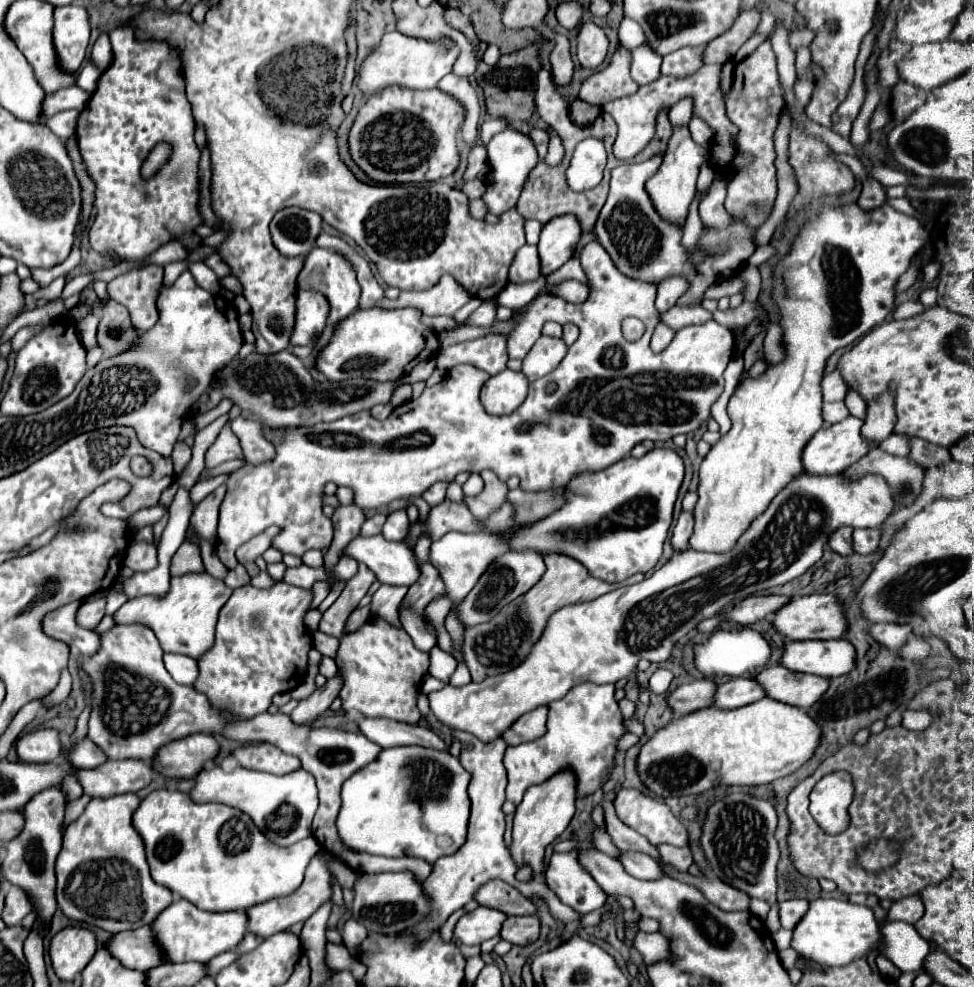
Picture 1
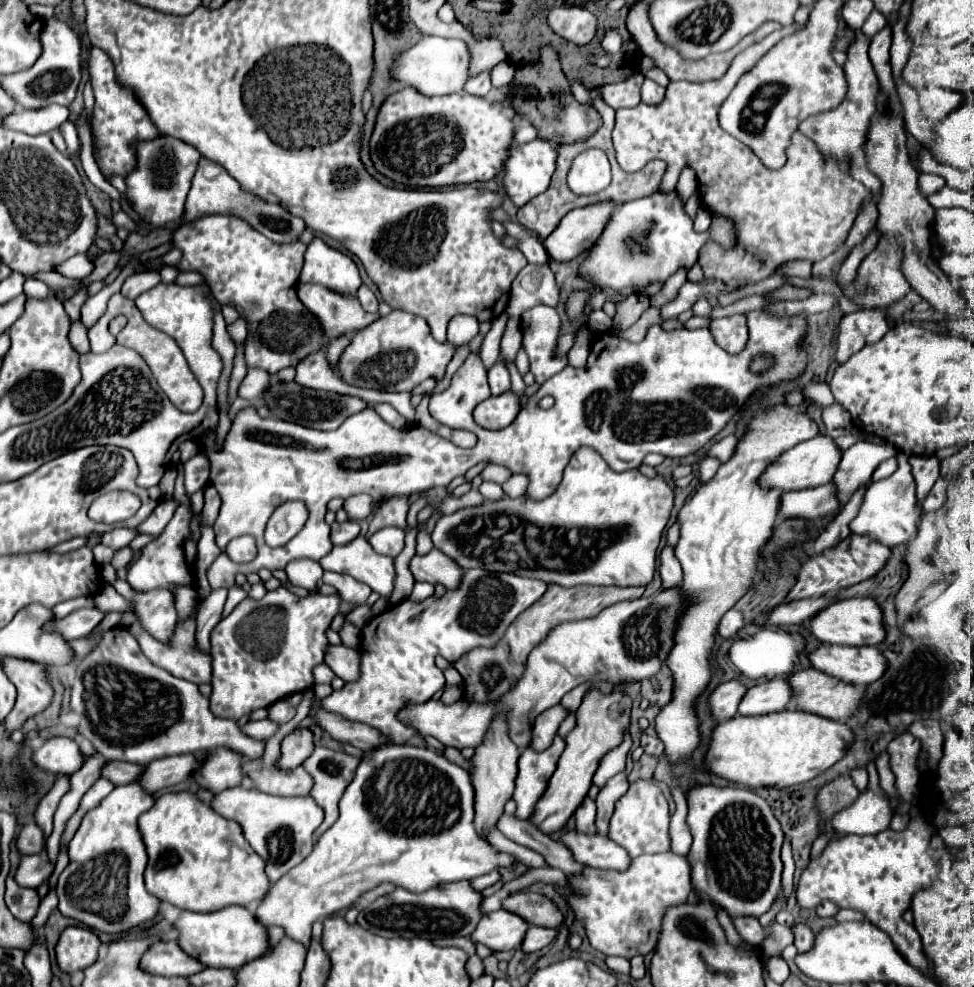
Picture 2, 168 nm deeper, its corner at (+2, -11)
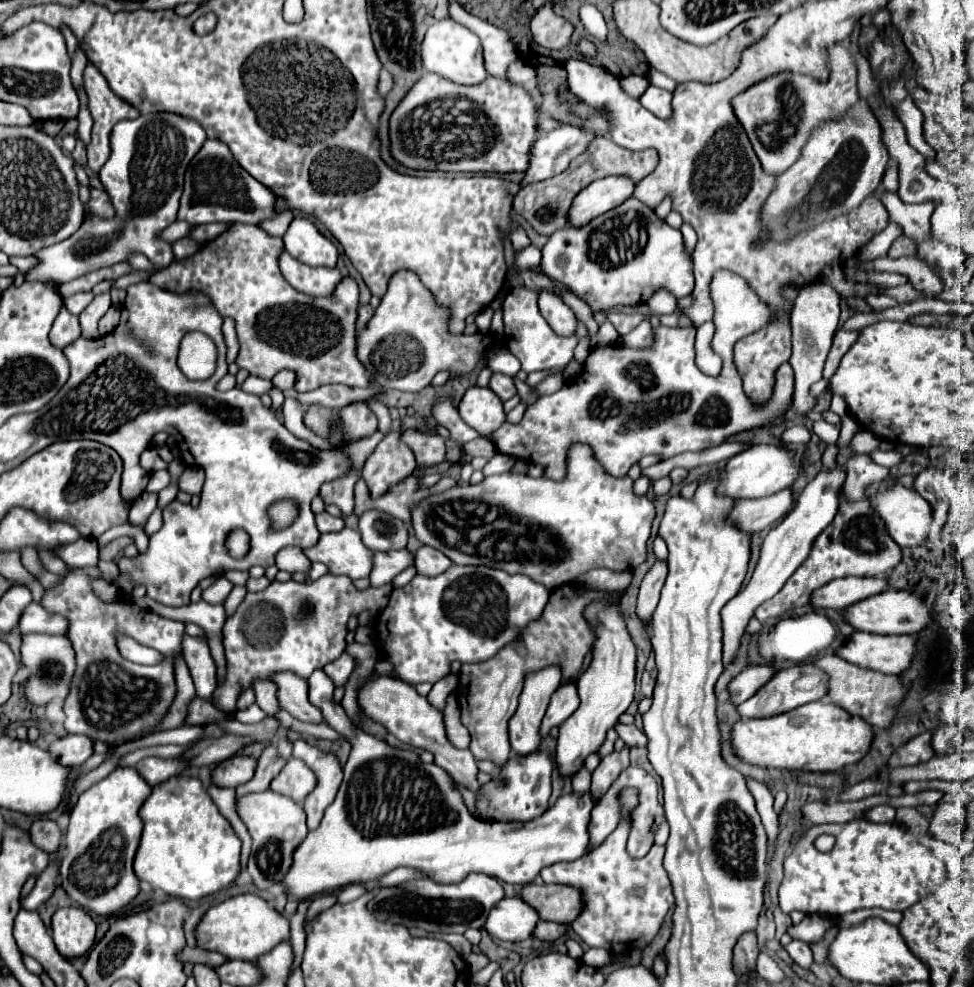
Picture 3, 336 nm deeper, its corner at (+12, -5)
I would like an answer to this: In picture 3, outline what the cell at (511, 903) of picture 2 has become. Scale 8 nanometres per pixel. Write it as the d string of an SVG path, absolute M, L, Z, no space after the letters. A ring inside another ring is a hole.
M527 884L521 896L539 912L541 920L571 924L583 910L581 890L565 884Z

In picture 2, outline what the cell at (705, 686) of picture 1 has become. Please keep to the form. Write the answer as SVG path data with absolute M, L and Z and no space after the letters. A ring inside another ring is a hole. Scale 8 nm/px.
M737 680L717 686L709 696L709 708L711 708L713 718L717 722L725 722L725 720L733 718L737 714L737 704L741 702L745 690L747 690L747 686L743 686Z

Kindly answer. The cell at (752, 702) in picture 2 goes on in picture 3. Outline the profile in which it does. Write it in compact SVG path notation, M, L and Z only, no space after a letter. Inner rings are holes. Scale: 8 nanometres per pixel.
M811 662L807 664L795 664L791 668L785 668L785 670L779 670L771 680L769 684L765 684L753 698L749 698L745 704L739 704L737 710L743 718L769 718L769 716L777 716L777 714L783 714L783 712L789 712L793 708L799 708L803 704L809 704L809 702L815 702L815 700L821 700L825 698L827 694L827 682L829 682L829 676L827 672L819 670L817 666L813 666Z

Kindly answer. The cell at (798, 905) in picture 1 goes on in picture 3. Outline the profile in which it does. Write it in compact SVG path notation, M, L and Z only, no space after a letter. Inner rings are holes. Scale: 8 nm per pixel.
M793 940L789 946L787 946L787 952L789 952L789 956L793 958L793 962L795 964L799 964L801 968L811 968L811 964L813 964L813 954L811 954L811 948L809 948L809 944L805 944L805 942L801 942L801 940Z

